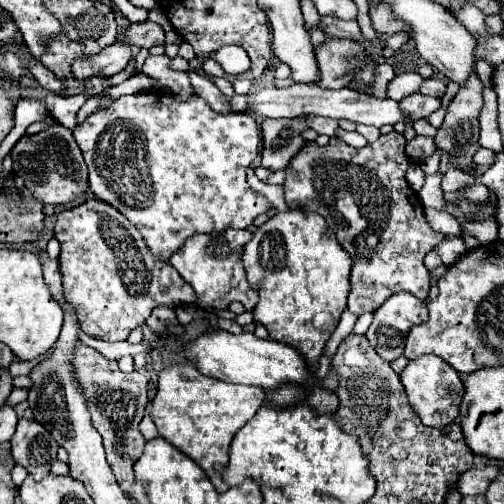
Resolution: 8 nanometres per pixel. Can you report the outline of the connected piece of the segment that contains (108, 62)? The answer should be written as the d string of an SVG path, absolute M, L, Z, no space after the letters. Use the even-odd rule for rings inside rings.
M113 43L111 47L105 47L101 53L75 59L71 73L79 83L85 83L91 77L111 77L123 71L129 59L131 59L129 45Z

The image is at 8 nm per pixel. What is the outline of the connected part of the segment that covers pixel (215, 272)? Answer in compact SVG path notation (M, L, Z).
M227 229L215 235L199 233L187 239L179 251L171 255L171 265L179 271L179 275L195 289L197 299L203 307L227 309L231 301L241 301L245 309L253 309L257 303L257 291L247 283L247 273L241 261L239 251L251 239L251 231L247 229Z

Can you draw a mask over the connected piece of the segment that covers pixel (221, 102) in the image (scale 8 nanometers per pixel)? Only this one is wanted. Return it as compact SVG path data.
M187 71L187 75L191 79L195 95L199 95L201 99L205 99L217 113L229 113L231 111L225 95L213 85L213 81L207 75L203 75L199 71Z

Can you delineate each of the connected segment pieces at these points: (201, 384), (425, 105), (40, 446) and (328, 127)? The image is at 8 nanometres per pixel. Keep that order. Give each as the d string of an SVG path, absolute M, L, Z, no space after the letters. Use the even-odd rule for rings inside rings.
M187 361L187 363L181 363L181 365L169 365L159 373L157 395L155 395L149 411L153 415L153 421L155 421L157 429L159 429L159 435L165 437L169 443L173 443L177 449L181 449L185 455L189 455L207 473L207 477L211 479L215 489L219 493L223 493L229 487L223 481L221 473L217 471L217 465L227 463L231 437L237 433L237 429L243 427L243 423L247 423L257 413L257 409L263 405L263 401L265 401L265 391L261 387L255 387L255 385L231 385L231 383L201 375L199 369L191 361Z
M415 93L415 95L409 95L401 101L401 107L407 115L411 115L413 119L423 119L423 117L429 117L433 111L437 111L441 107L441 99L437 97L427 97L427 95L421 95L421 93Z
M35 419L19 421L11 445L15 461L35 479L43 479L49 473L59 449L55 439L51 439L51 433L41 423L35 423Z
M311 117L309 127L315 129L319 135L333 137L337 133L337 129L339 129L339 121L337 119L327 119L327 117Z

